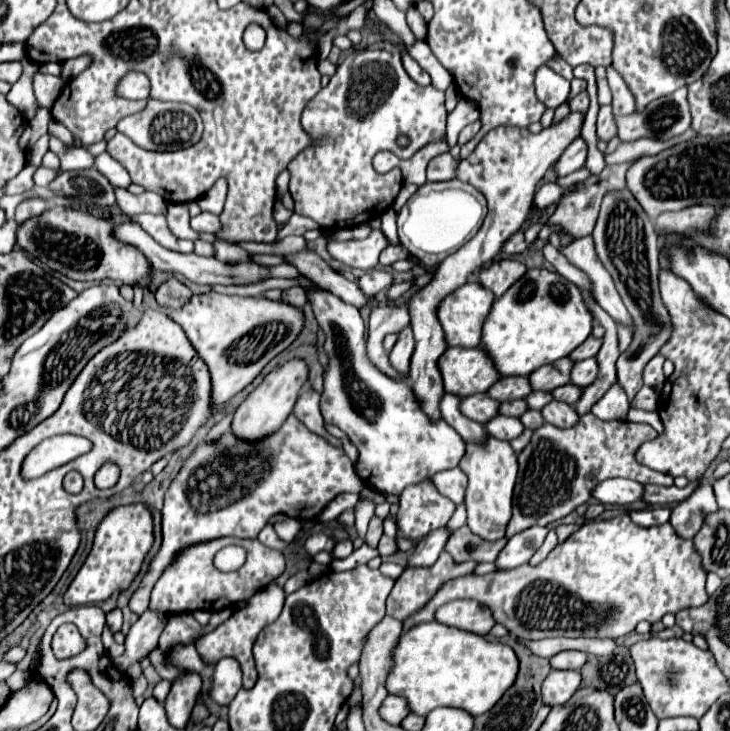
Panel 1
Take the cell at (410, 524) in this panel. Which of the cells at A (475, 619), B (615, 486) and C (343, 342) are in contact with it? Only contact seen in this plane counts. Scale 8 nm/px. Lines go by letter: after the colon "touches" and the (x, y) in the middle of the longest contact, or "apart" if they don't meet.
A: apart
B: apart
C: touches (414, 483)

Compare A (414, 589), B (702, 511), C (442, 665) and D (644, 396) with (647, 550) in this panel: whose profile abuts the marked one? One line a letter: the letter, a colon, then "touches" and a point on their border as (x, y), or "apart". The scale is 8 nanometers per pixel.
A: touches (437, 592)
B: touches (677, 533)
C: touches (419, 623)
D: apart

